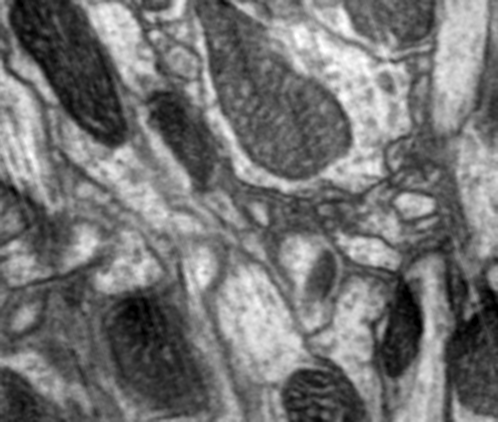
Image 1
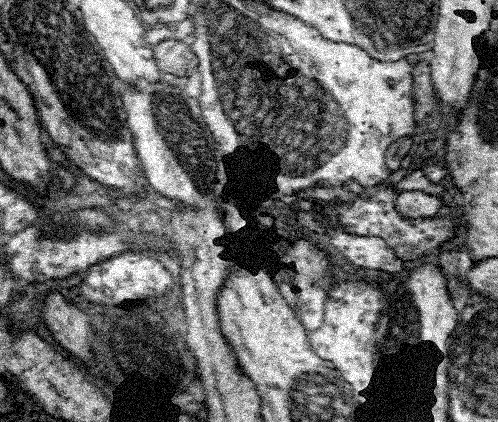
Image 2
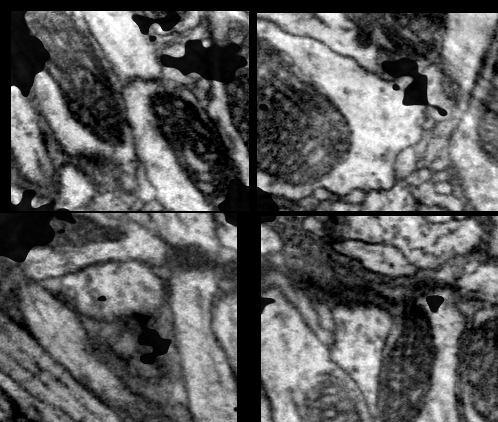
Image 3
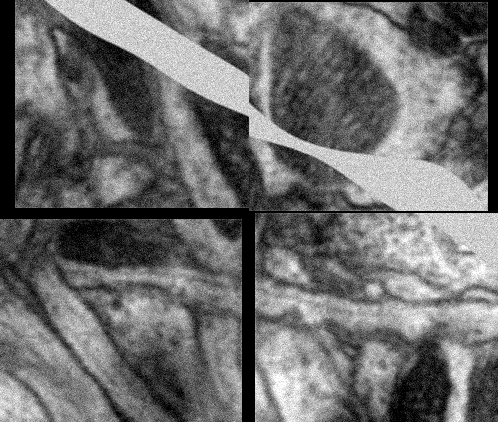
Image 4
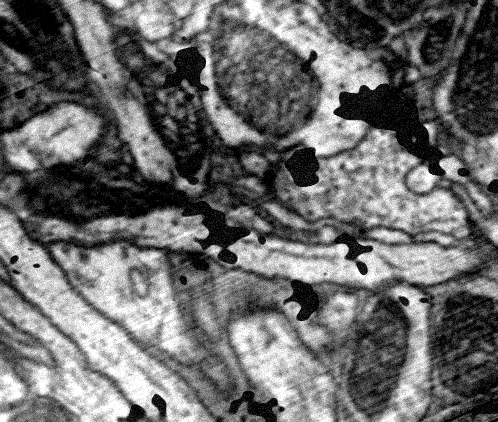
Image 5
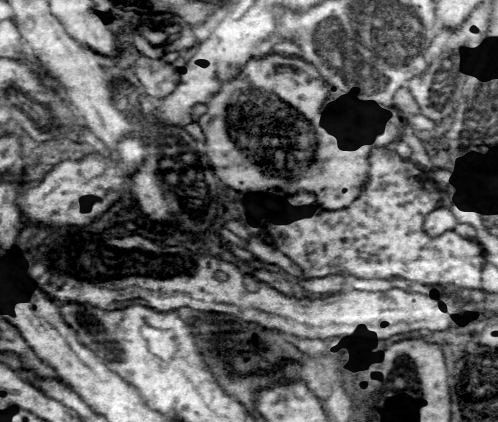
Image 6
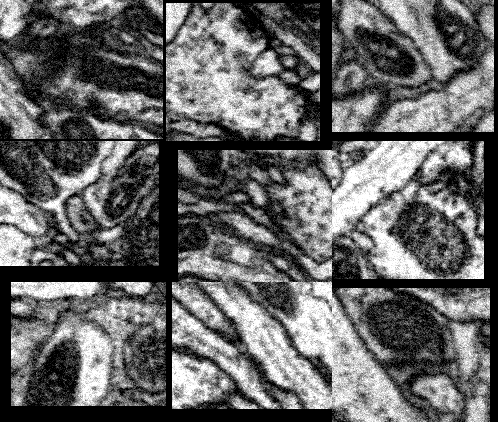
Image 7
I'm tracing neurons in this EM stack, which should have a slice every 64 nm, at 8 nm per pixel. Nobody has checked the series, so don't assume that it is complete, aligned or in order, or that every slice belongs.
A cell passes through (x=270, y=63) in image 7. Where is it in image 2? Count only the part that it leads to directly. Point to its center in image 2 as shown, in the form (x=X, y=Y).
(x=413, y=204)

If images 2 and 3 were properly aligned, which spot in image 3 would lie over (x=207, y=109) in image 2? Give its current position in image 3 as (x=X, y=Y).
(x=217, y=119)

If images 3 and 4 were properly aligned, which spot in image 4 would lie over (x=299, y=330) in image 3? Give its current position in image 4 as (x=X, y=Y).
(x=316, y=352)

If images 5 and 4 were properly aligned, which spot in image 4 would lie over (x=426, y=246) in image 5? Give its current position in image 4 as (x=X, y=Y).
(x=473, y=303)

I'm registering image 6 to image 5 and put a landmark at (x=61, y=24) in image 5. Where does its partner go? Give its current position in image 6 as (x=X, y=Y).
(x=67, y=86)

